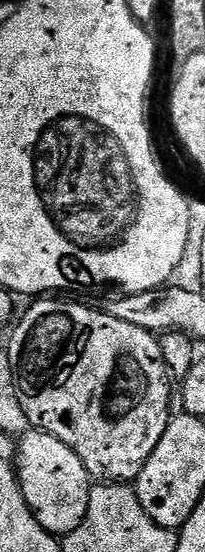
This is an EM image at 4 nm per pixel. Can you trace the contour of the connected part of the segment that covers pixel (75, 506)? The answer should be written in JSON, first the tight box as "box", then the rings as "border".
{"box":[16,428,94,536],"border":[[[32,428],[29,431],[24,439],[19,439],[16,448],[16,479],[20,481],[22,496],[26,496],[26,504],[30,508],[30,512],[34,512],[38,524],[42,524],[42,528],[46,528],[46,532],[57,536],[74,532],[86,516],[90,492],[94,485],[93,479],[89,478],[82,460],[78,460],[78,456],[70,448],[66,448],[66,444],[62,444],[62,440],[50,436],[44,430]]]}

